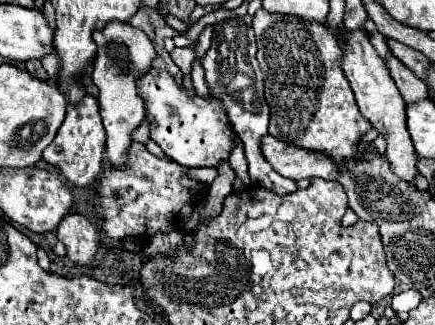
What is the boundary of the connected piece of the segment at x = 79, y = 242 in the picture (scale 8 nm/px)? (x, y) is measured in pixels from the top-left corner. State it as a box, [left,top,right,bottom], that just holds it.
[57,213,101,265]

